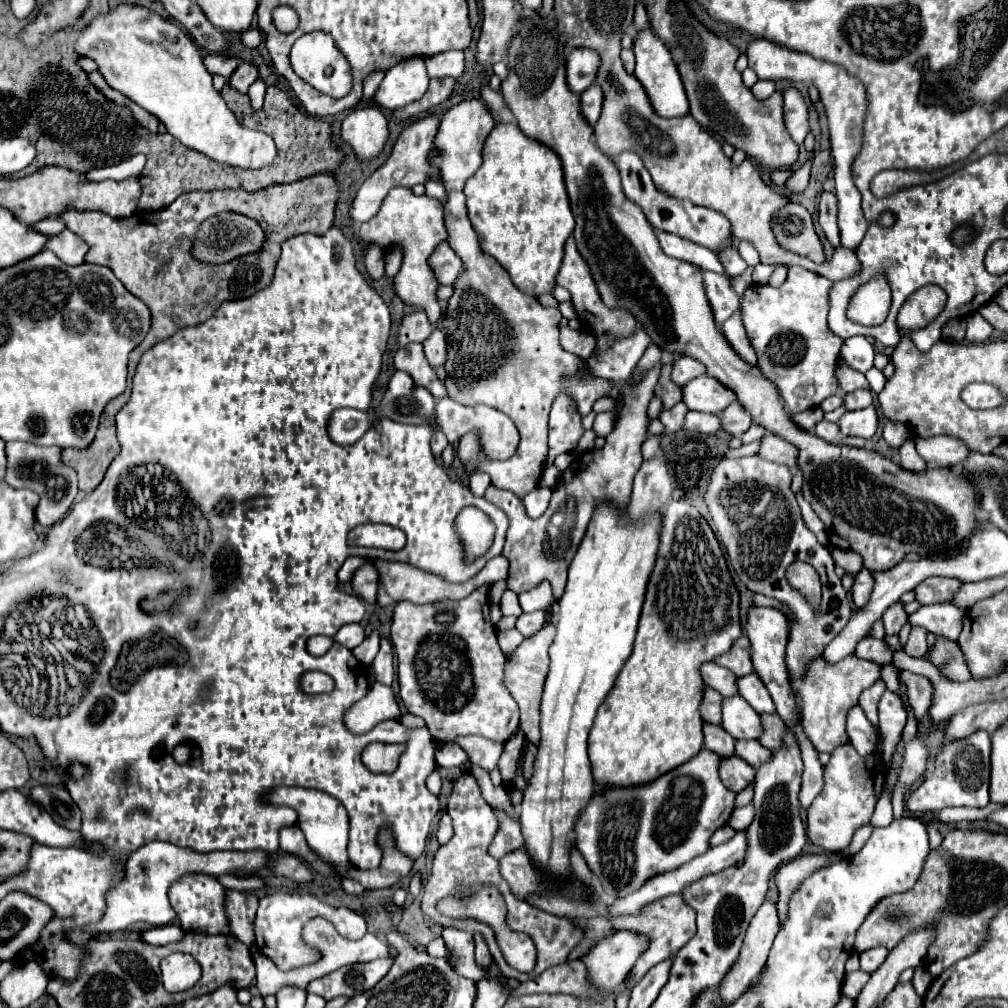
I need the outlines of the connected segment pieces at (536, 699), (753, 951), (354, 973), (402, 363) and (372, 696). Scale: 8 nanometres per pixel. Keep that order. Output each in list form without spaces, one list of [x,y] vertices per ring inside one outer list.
[[[548,624],[544,626],[540,632],[532,634],[530,638],[524,638],[524,642],[512,652],[506,656],[506,662],[504,662],[504,686],[506,690],[512,694],[512,698],[518,702],[520,706],[520,730],[522,734],[538,744],[540,740],[540,692],[542,692],[542,686],[544,686],[544,676],[548,674],[548,648],[554,640],[554,626]]]
[[[766,900],[760,910],[756,912],[756,916],[752,918],[750,926],[748,926],[748,932],[746,932],[746,938],[744,938],[744,944],[742,944],[742,950],[740,950],[740,956],[738,960],[734,962],[734,966],[728,970],[728,976],[724,976],[724,980],[720,982],[720,988],[718,988],[718,996],[722,1000],[722,1004],[734,1004],[742,992],[748,988],[748,984],[762,972],[762,966],[764,966],[764,960],[768,958],[768,952],[772,948],[772,942],[774,942],[774,936],[778,932],[778,914],[776,914],[776,904]]]
[[[392,960],[348,964],[324,978],[312,980],[306,990],[326,1000],[332,1000],[336,996],[358,996],[370,990],[376,982],[380,982],[386,976],[386,972],[390,970],[390,966],[392,966]]]
[[[408,344],[406,348],[400,348],[394,356],[394,368],[408,372],[414,378],[414,382],[418,386],[424,386],[426,390],[430,390],[430,394],[434,398],[446,396],[442,382],[436,378],[432,366],[424,358],[422,344]]]
[[[374,682],[368,694],[352,704],[344,714],[344,724],[352,734],[370,732],[382,720],[400,720],[402,712],[398,708],[396,696],[390,686]]]

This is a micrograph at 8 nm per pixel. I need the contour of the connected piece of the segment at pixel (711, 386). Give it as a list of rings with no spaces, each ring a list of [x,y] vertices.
[[[706,374],[682,386],[682,396],[682,402],[688,406],[688,410],[700,410],[708,414],[720,414],[728,404],[736,400],[736,396],[728,388],[720,386]]]

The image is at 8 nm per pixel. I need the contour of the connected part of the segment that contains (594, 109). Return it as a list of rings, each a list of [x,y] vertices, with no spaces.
[[[590,86],[588,90],[584,90],[580,94],[580,112],[582,112],[582,116],[586,118],[586,122],[590,126],[594,126],[596,120],[598,120],[598,116],[600,116],[602,96],[604,94],[600,92],[600,88],[594,88],[594,86]]]

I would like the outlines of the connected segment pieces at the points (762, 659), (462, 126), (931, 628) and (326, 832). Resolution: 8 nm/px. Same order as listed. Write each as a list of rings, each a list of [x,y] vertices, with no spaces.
[[[752,606],[748,612],[748,620],[746,620],[746,634],[748,634],[750,646],[752,646],[752,664],[754,664],[756,674],[760,676],[764,686],[768,688],[780,718],[790,720],[792,708],[796,708],[798,712],[800,712],[800,708],[798,708],[798,700],[794,700],[794,696],[792,696],[792,688],[790,688],[786,664],[784,664],[784,650],[786,650],[786,642],[788,642],[788,620],[786,620],[786,616],[776,608]]]
[[[466,100],[456,104],[452,110],[448,110],[438,126],[436,132],[436,140],[434,140],[434,156],[430,156],[430,164],[438,170],[440,180],[446,188],[446,203],[444,207],[445,227],[450,239],[453,237],[455,252],[460,256],[462,264],[464,264],[464,272],[460,272],[460,276],[454,282],[454,294],[448,300],[448,306],[440,318],[440,326],[446,334],[446,344],[448,344],[448,356],[444,362],[444,370],[446,370],[446,378],[444,378],[444,386],[450,398],[458,400],[464,406],[476,406],[476,404],[486,404],[486,406],[494,406],[496,410],[504,412],[510,416],[510,420],[516,424],[518,432],[520,432],[520,446],[516,450],[516,454],[508,460],[490,460],[485,457],[479,447],[479,434],[477,430],[472,430],[465,434],[459,441],[456,448],[456,454],[466,470],[468,476],[472,476],[472,472],[486,472],[492,478],[492,484],[496,488],[502,490],[510,490],[514,492],[518,498],[524,498],[528,492],[532,492],[538,486],[538,480],[542,476],[546,458],[548,458],[548,412],[552,406],[552,400],[560,394],[566,392],[568,396],[572,396],[578,412],[582,416],[592,412],[592,406],[598,398],[608,396],[612,390],[612,382],[600,376],[592,376],[588,370],[584,360],[576,354],[566,352],[560,342],[558,342],[558,334],[560,334],[560,310],[558,308],[542,308],[540,302],[524,292],[520,292],[508,272],[496,264],[496,260],[488,254],[482,254],[476,234],[468,222],[466,216],[466,204],[464,204],[464,182],[476,172],[476,168],[482,164],[482,148],[484,142],[488,138],[488,134],[494,128],[494,120],[488,112],[488,108],[480,102],[480,100]]]
[[[944,602],[934,606],[920,606],[914,614],[908,616],[908,622],[910,626],[922,626],[928,632],[944,636],[948,640],[958,640],[962,632],[962,618],[964,614],[956,606]]]
[[[276,786],[264,797],[264,801],[273,805],[292,806],[298,814],[297,825],[304,832],[308,846],[316,850],[316,854],[326,862],[330,862],[338,874],[344,877],[350,862],[346,856],[346,844],[348,844],[348,814],[346,808],[332,796],[324,794],[320,790],[306,790],[296,786]]]

